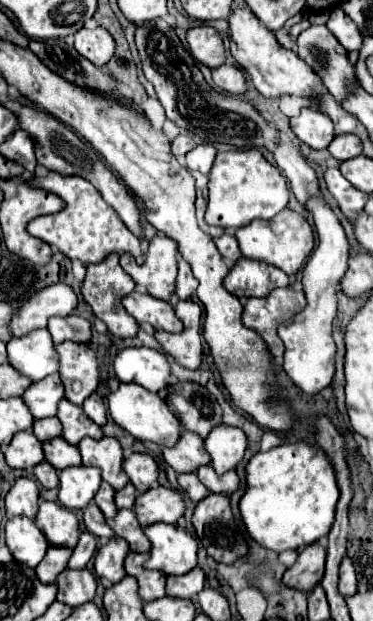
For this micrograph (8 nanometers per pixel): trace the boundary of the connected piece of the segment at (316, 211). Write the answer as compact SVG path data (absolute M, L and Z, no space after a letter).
M310 197L304 205L304 209L312 215L316 233L318 233L318 245L314 247L312 255L306 261L304 267L304 293L308 305L304 311L294 315L290 321L284 321L278 327L278 335L284 341L284 371L288 377L304 391L304 393L320 393L324 387L332 383L332 377L336 373L336 345L332 339L332 321L336 317L336 305L338 305L338 281L346 273L346 261L348 261L348 241L344 235L344 229L334 215L334 211L324 203L322 197Z

